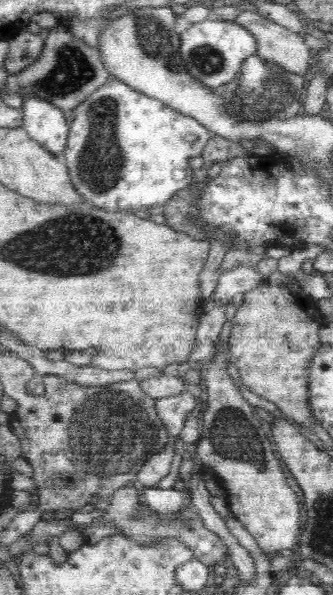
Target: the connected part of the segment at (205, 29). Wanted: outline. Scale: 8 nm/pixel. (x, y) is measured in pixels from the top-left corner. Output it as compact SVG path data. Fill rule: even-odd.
M205 19L180 34L180 53L187 72L216 90L240 75L246 58L257 55L257 43L251 32L234 21Z

